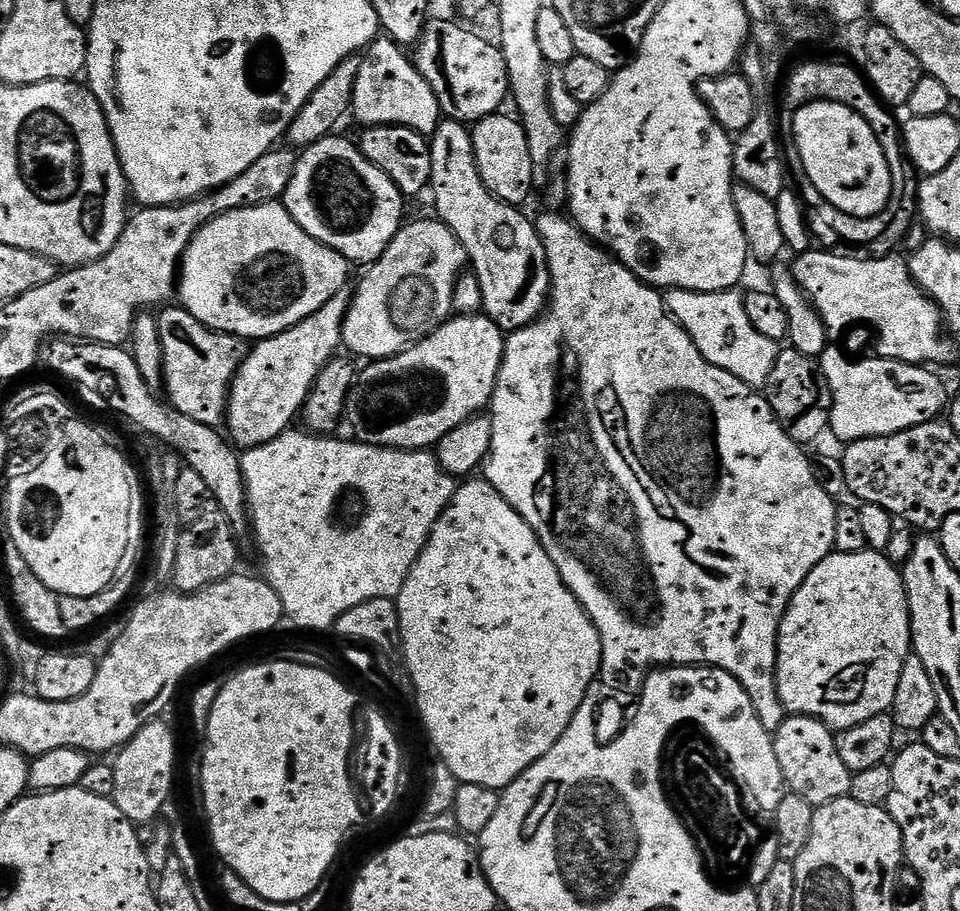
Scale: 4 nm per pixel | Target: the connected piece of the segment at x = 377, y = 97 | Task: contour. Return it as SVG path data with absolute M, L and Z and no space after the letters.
M377 38L368 45L360 61L358 82L354 82L351 115L361 120L361 125L377 128L393 124L431 137L439 126L442 113L434 90L430 90L428 77L404 57L405 49L391 38Z

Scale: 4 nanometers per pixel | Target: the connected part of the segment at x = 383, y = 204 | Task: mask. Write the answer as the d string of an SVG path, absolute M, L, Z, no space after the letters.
M333 134L325 140L314 142L314 146L303 149L299 153L294 178L290 178L290 186L286 186L282 203L288 213L318 242L342 254L353 265L369 266L383 254L386 246L398 234L398 230L405 223L404 204L406 197L400 193L398 186L378 170L361 153L355 143L348 140L339 140L339 135Z

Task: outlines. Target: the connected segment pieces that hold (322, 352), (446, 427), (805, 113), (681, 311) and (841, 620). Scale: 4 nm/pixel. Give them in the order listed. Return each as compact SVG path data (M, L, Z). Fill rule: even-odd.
M345 286L342 290L338 290L338 294L334 294L334 298L330 298L330 302L326 302L326 306L322 306L322 310L318 310L313 316L298 322L292 328L287 328L285 332L278 333L277 336L269 336L268 339L259 341L245 356L242 366L236 372L236 377L232 379L226 409L226 428L230 433L231 443L237 449L257 448L278 438L293 427L292 419L295 416L297 419L301 415L317 374L333 356L337 355L341 347L344 316L351 306L352 298L353 289Z
M456 314L429 336L409 346L405 352L399 352L394 357L394 362L382 360L379 376L396 376L396 372L408 372L408 368L433 368L435 372L444 372L444 380L448 380L448 401L444 408L440 408L440 412L432 412L432 416L419 416L418 419L408 420L408 424L400 424L396 428L369 431L367 443L407 452L428 450L446 434L450 434L450 430L483 413L491 405L496 389L498 370L504 357L505 339L505 333L501 332L500 327L487 314Z
M819 100L813 104L805 104L796 109L791 117L791 135L794 137L794 151L802 158L802 166L806 170L808 180L818 186L822 198L830 202L842 214L854 214L858 218L870 218L885 211L894 196L892 187L892 171L888 165L888 156L882 150L878 138L874 134L867 115L860 116L855 107L847 104L836 104L832 100Z
M674 288L665 291L663 297L668 314L683 326L706 362L734 374L734 378L752 388L763 389L770 378L770 370L774 370L778 344L770 338L762 338L762 334L754 330L739 291L691 292Z
M833 550L828 557L802 582L802 586L792 595L788 609L780 620L780 633L776 639L776 689L780 701L784 703L785 713L797 716L813 716L821 720L826 727L833 730L843 730L850 726L858 726L858 722L866 722L866 718L885 715L894 702L894 690L898 690L898 674L902 674L902 666L912 652L912 618L908 615L908 595L904 589L904 577L901 569L889 560L884 552L865 550L846 554Z

